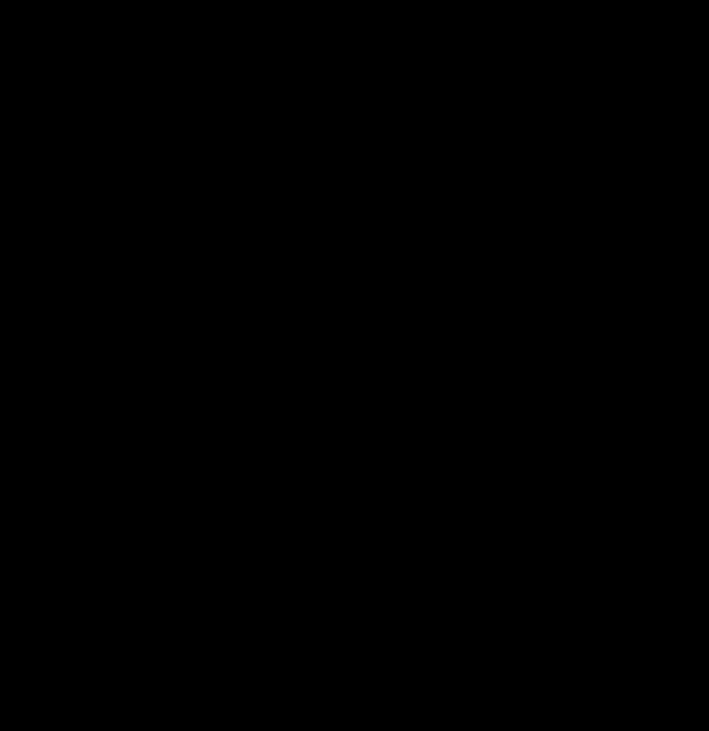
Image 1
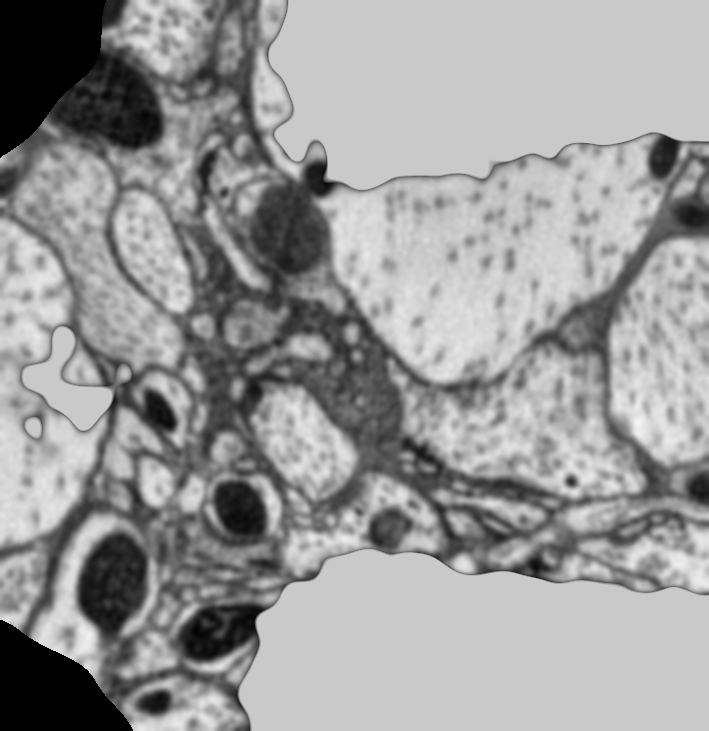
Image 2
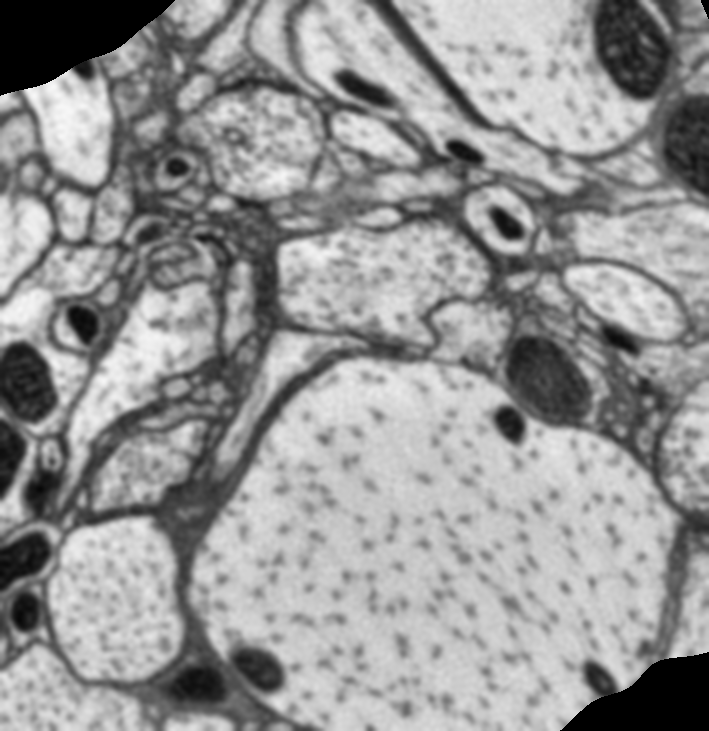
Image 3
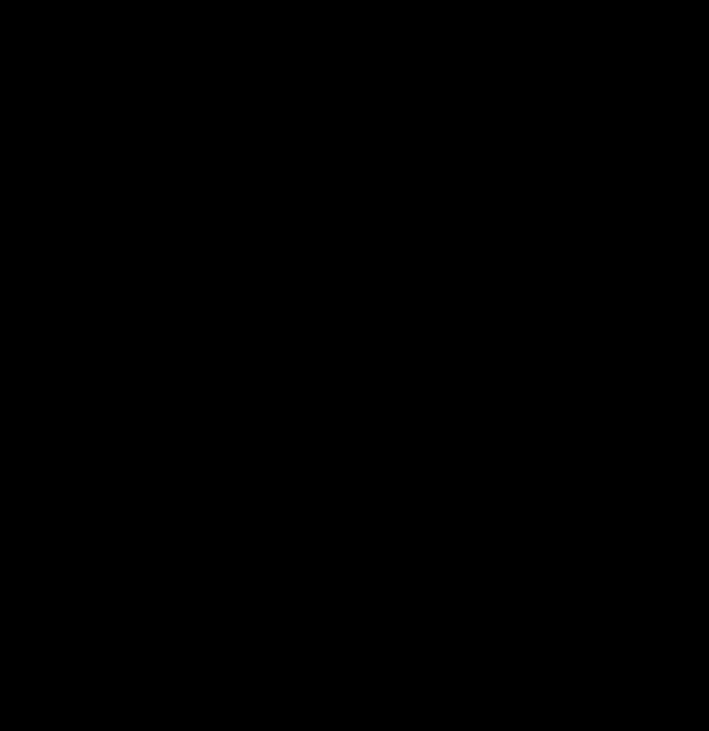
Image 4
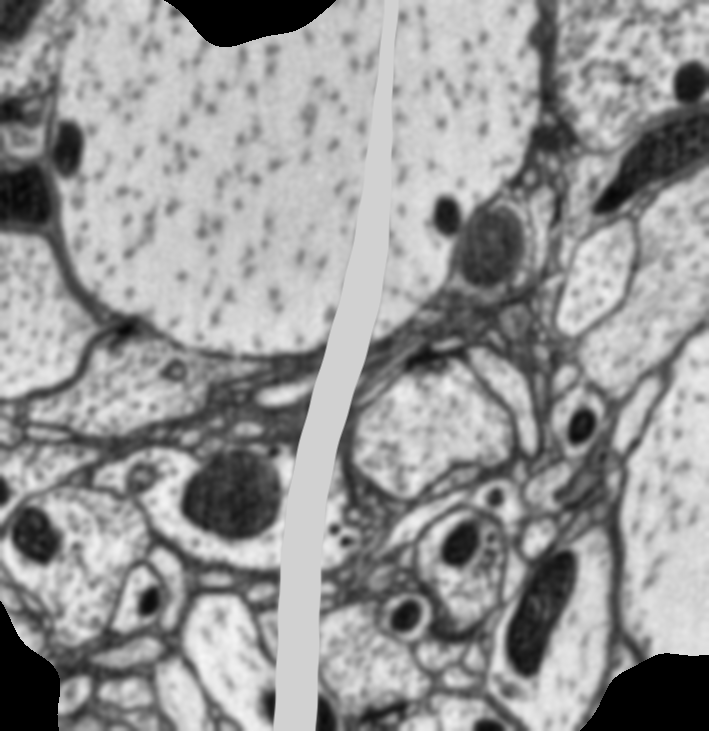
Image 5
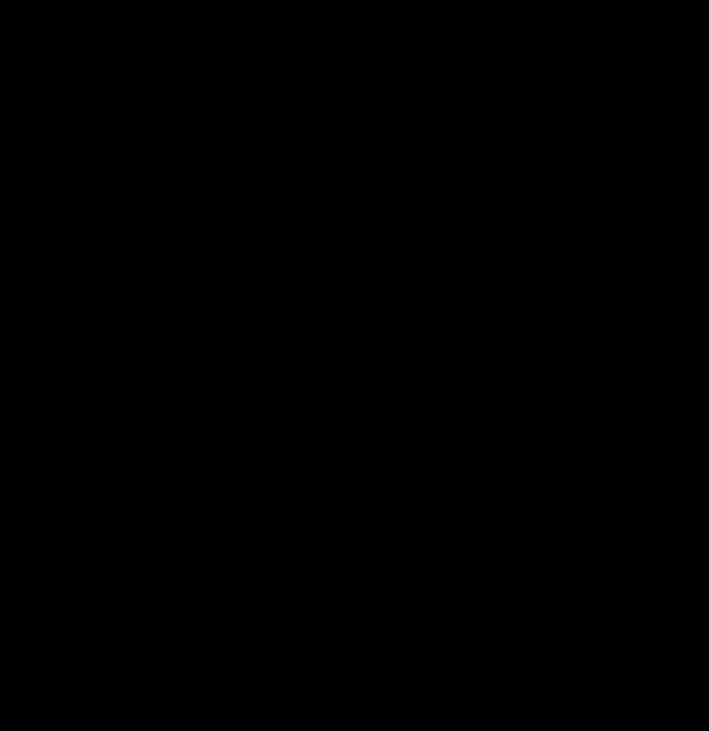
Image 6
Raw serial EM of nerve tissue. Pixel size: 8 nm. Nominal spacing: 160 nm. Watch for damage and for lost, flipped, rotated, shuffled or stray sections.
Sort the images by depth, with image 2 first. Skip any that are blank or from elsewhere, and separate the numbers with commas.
2, 5, 3

